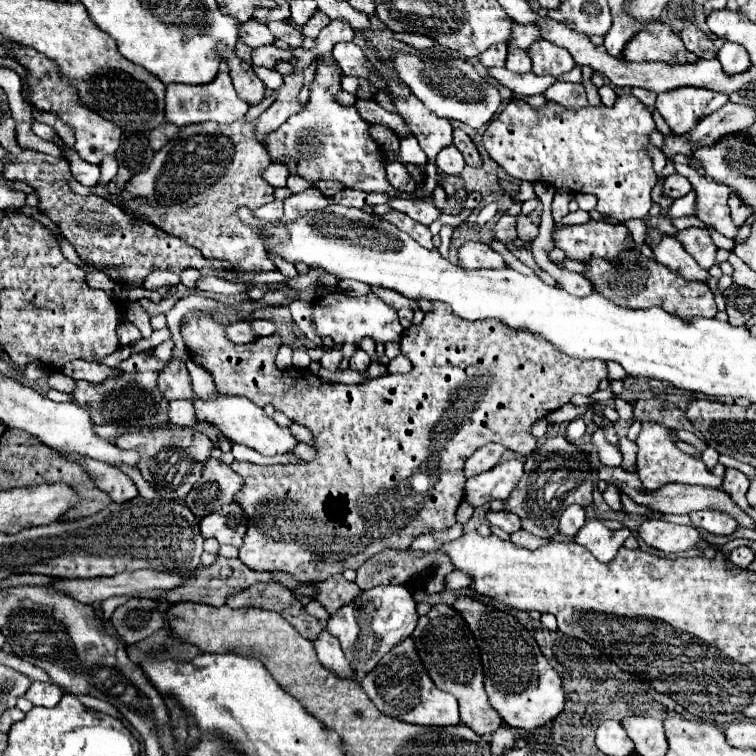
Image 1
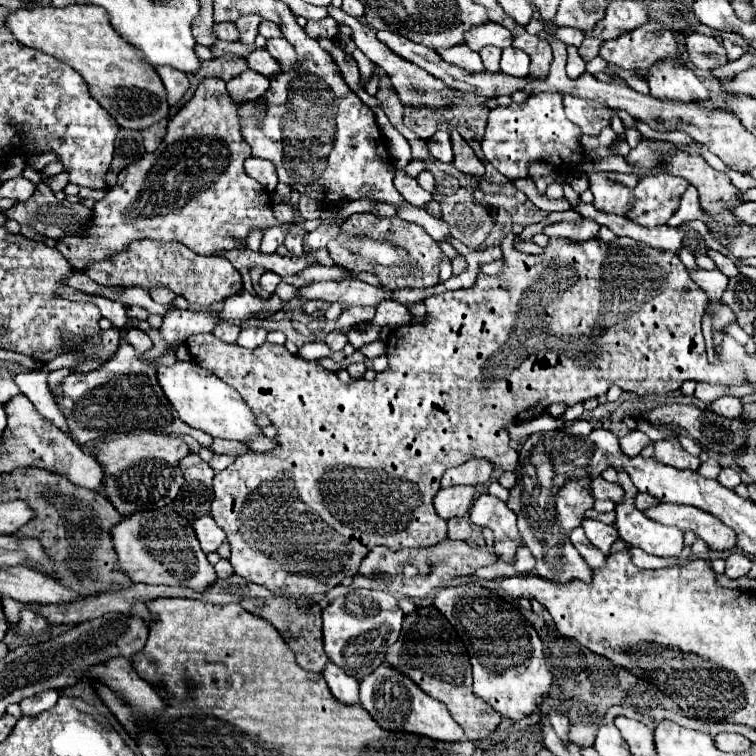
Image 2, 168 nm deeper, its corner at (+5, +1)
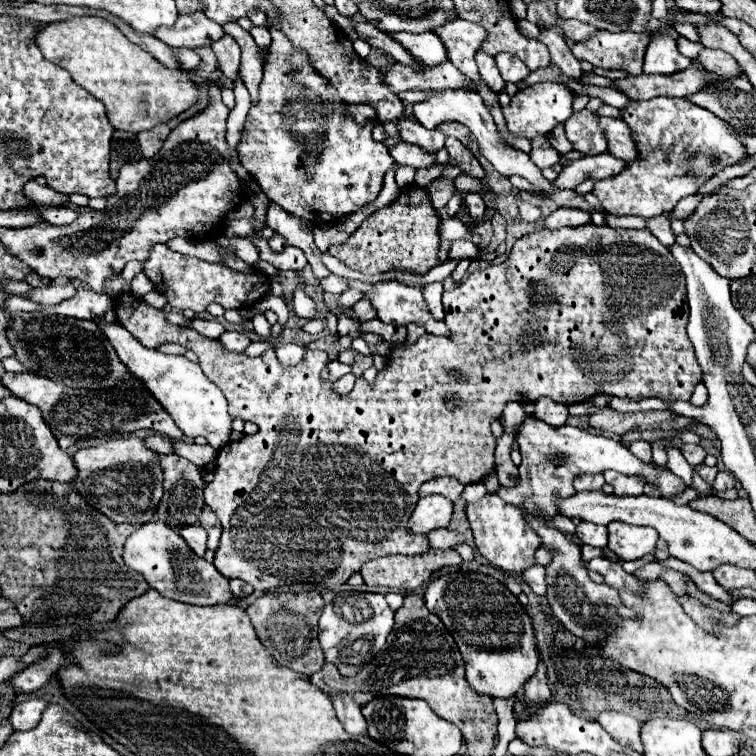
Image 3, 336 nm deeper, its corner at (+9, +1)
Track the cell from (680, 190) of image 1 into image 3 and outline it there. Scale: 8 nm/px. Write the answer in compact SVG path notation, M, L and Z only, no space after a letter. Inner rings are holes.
M661 96L647 102L629 102L621 110L621 120L631 128L639 157L627 162L617 176L595 182L591 190L603 208L615 216L653 218L671 212L681 198L699 192L709 178L747 156L741 134L729 122L685 98ZM699 150L703 150L703 158L696 156Z

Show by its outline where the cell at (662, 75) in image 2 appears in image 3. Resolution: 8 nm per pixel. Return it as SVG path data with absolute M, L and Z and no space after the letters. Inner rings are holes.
M669 32L651 34L651 42L645 52L645 74L675 74L689 66L691 60L677 50L677 42Z

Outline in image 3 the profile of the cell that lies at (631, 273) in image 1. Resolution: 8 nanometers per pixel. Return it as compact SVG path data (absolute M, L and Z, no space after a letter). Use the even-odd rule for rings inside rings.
M587 224L581 228L563 228L563 230L537 230L531 234L521 236L507 260L503 264L487 266L481 270L475 270L469 280L459 284L451 292L443 292L443 306L445 306L445 324L451 330L449 338L441 336L431 336L423 334L413 346L401 344L393 348L393 356L387 358L387 368L379 372L375 388L371 388L365 380L357 380L353 390L347 396L333 396L329 392L331 382L321 382L321 370L327 368L327 354L323 350L307 350L305 360L293 368L285 368L277 362L275 350L267 350L257 358L249 358L245 354L235 354L235 352L225 352L225 348L219 344L219 340L211 340L205 336L199 336L199 332L191 328L181 328L175 324L169 324L165 320L165 312L157 310L149 304L145 304L141 298L133 294L119 294L113 300L113 312L117 320L147 348L157 348L159 344L165 342L175 342L185 346L187 350L193 350L199 356L199 366L205 372L205 376L225 394L229 402L229 412L231 418L241 418L255 422L259 426L257 434L245 436L237 442L229 442L223 448L219 448L217 458L215 458L215 478L211 484L205 488L205 502L211 506L211 510L219 516L223 524L223 534L221 542L215 550L215 560L213 566L225 576L225 578L241 578L249 582L255 590L263 592L267 588L275 586L285 586L285 584L305 584L309 582L311 586L321 586L335 590L343 586L351 574L359 572L363 564L369 560L389 556L389 554L423 554L429 550L427 546L427 536L415 536L407 532L407 520L411 512L415 510L415 504L419 500L419 486L431 478L437 476L455 476L461 484L475 484L487 478L495 470L495 436L491 432L491 420L499 418L505 404L511 400L517 402L535 402L543 396L559 402L559 404L577 404L585 402L597 394L609 394L609 396L619 396L619 398L629 398L629 400L643 400L643 398L659 398L665 402L673 400L689 400L695 386L701 382L701 368L695 360L695 352L691 348L689 336L685 332L687 326L687 298L685 298L685 280L683 272L677 264L677 260L671 256L671 252L645 228L639 230L625 230L625 228L611 228L611 226L595 226ZM449 370L459 370L461 380L451 376ZM449 396L461 396L465 402L463 408L449 408L447 398Z

